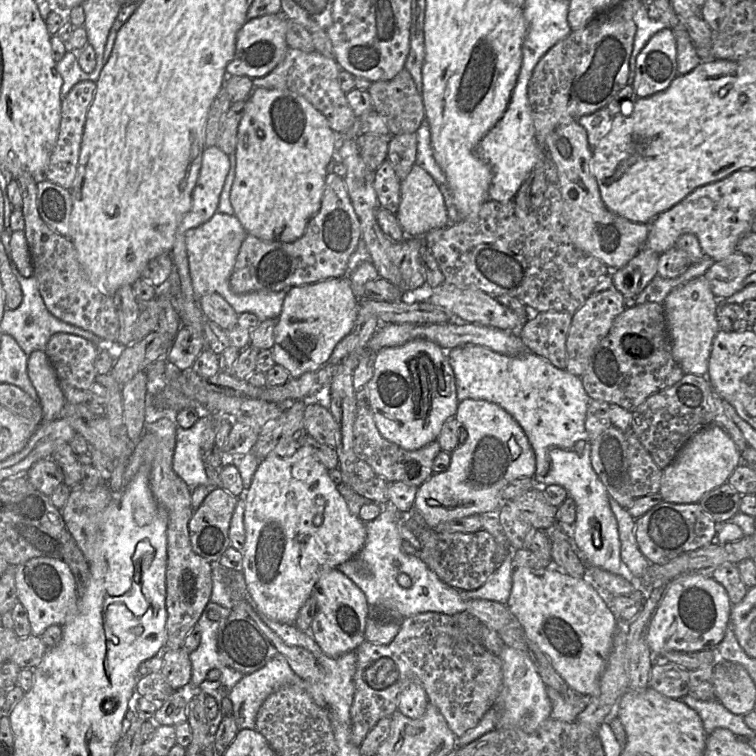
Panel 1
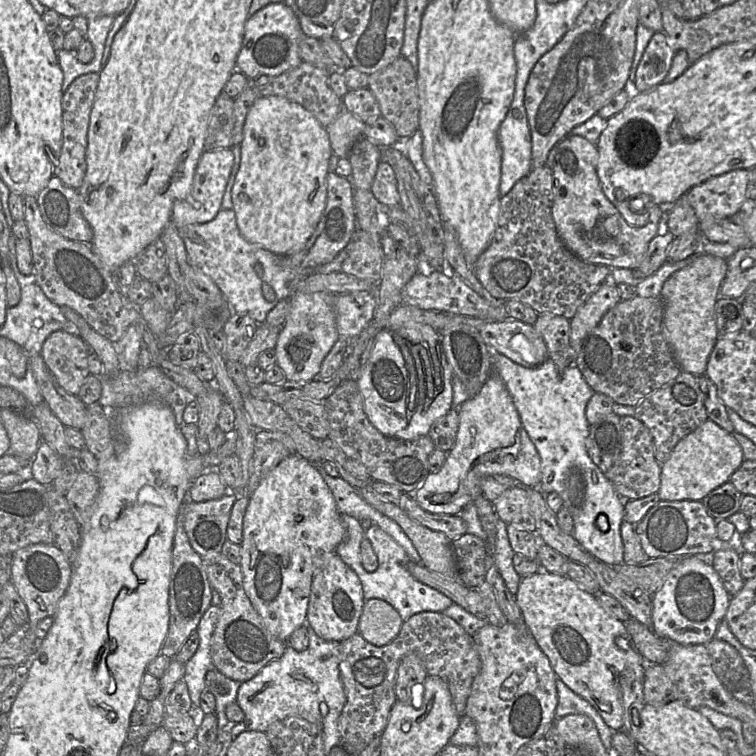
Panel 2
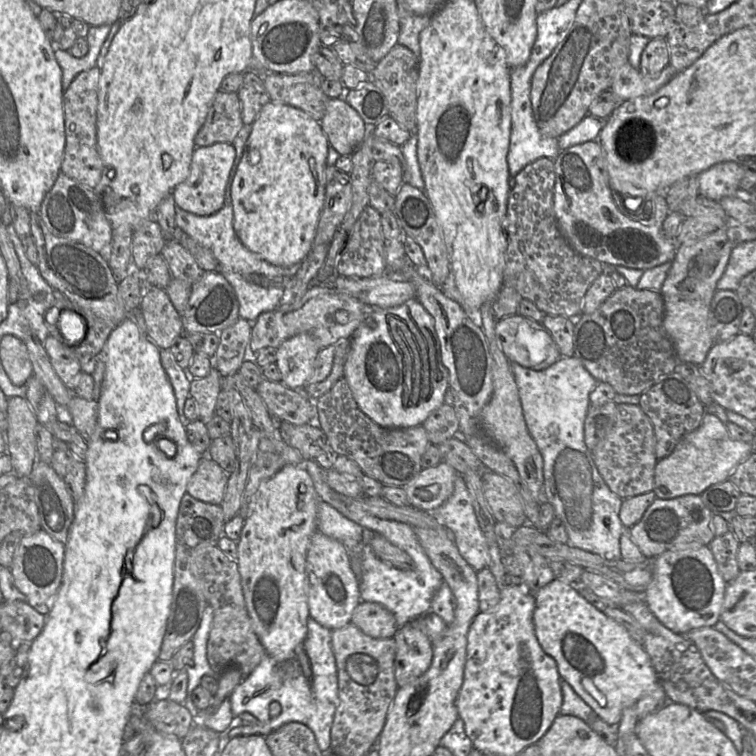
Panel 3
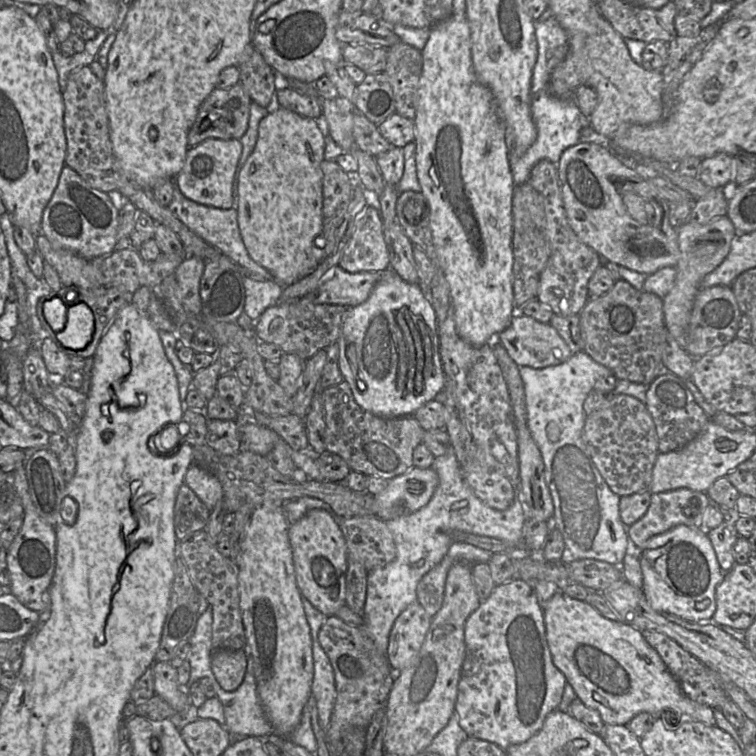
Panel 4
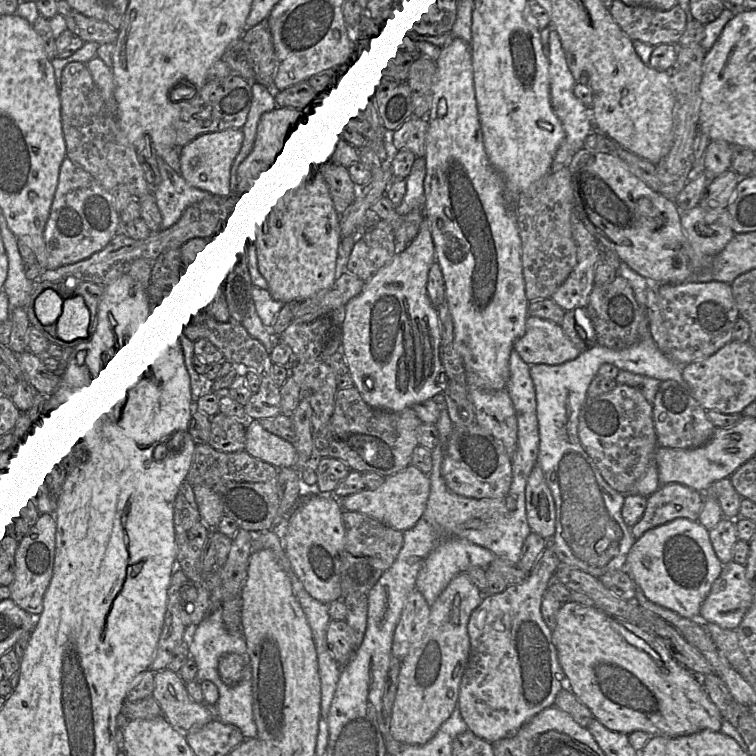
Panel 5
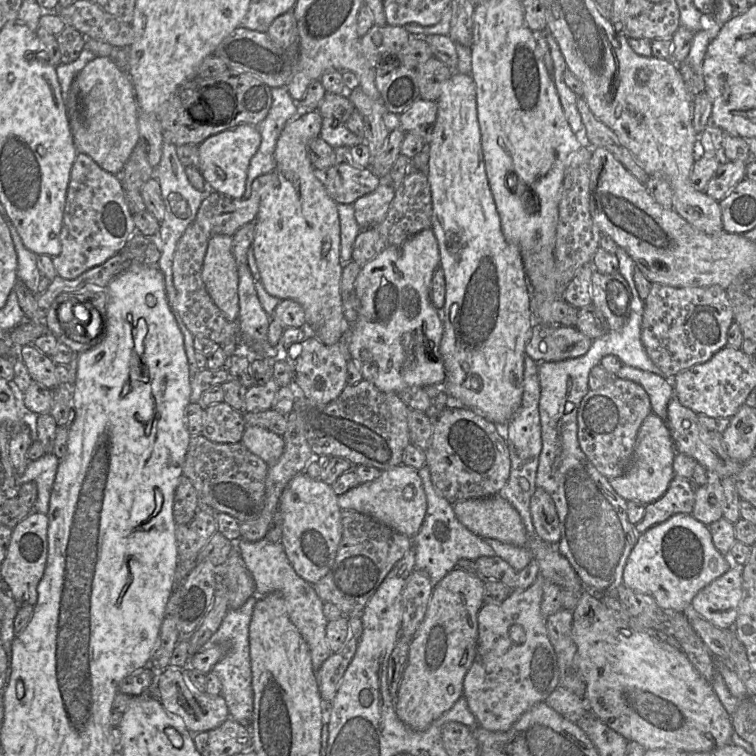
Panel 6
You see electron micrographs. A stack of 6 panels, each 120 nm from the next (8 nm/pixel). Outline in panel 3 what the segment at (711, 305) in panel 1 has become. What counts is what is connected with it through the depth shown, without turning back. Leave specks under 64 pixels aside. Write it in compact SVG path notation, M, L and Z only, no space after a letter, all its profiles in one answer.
M728 225L693 243L677 245L672 267L660 293L664 301L664 327L678 361L700 366L714 345L710 331L710 305L734 247L727 236L727 229Z

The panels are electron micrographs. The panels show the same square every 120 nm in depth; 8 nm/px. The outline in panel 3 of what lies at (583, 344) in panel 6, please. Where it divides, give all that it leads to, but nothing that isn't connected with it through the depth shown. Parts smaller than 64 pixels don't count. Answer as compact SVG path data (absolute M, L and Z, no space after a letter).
M518 314L499 320L495 326L495 337L510 363L525 368L544 370L562 357L542 323Z

